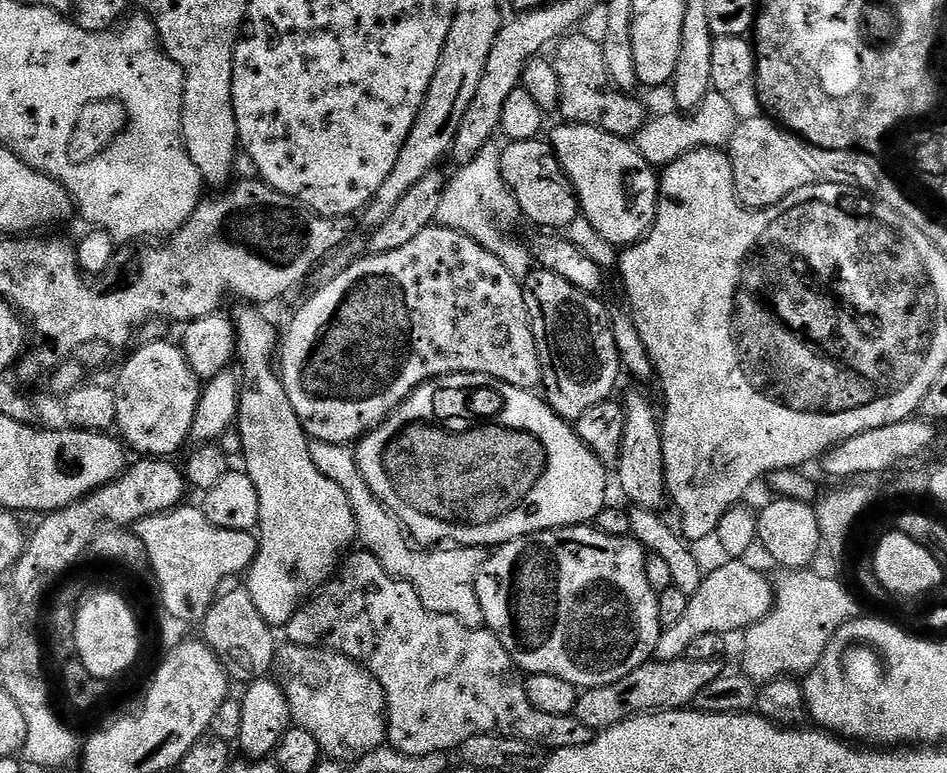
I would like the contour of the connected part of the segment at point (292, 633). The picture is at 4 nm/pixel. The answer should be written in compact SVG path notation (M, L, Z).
M353 551L336 575L290 618L286 640L289 644L340 652L380 683L388 699L387 743L395 752L411 756L448 752L459 748L466 738L474 738L474 734L525 740L549 750L586 746L593 740L594 729L582 726L575 714L542 714L542 710L536 709L526 698L525 673L487 627L471 628L456 616L426 610L414 585L390 575L371 552L359 551Z

